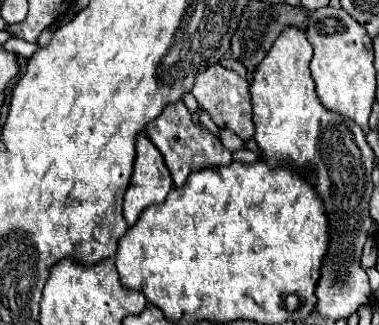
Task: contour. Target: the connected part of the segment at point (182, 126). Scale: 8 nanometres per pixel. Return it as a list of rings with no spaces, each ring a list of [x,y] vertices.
[[[182,100],[170,102],[162,110],[162,114],[146,126],[146,136],[164,156],[164,162],[172,174],[174,186],[182,186],[186,182],[186,178],[196,170],[214,168],[214,166],[228,166],[232,162],[232,154],[228,152],[228,148],[224,148],[220,144],[218,136],[214,136],[206,126],[196,124],[192,120],[192,112],[184,106]]]

